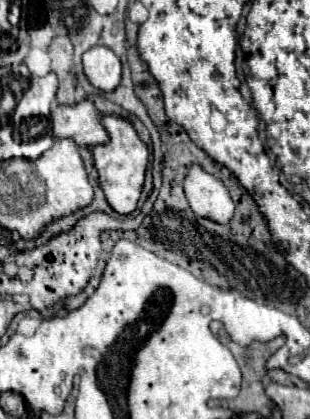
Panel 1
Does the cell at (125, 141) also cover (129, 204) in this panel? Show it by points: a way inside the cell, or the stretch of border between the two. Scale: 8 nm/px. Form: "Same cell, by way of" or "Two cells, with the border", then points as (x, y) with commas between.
Same cell, by way of (124, 203)

